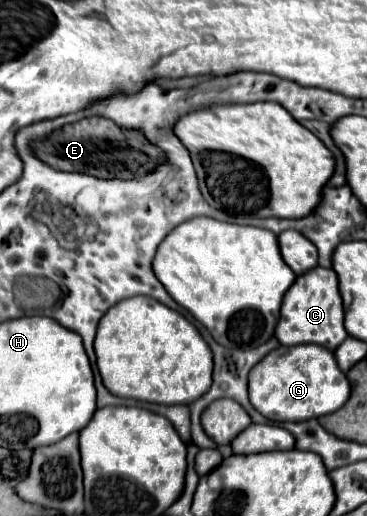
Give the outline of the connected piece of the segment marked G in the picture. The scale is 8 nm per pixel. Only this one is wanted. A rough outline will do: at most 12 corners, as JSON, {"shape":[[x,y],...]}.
{"shape":[[321,345],[277,347],[249,373],[271,421],[329,415],[349,381]]}

